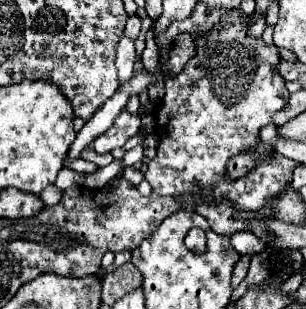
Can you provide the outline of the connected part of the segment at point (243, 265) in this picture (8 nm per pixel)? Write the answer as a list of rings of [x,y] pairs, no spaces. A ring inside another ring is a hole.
[[[242,255],[239,262],[235,265],[233,276],[231,279],[232,289],[236,289],[242,280],[246,277],[247,272],[250,267],[250,257],[247,255]]]

